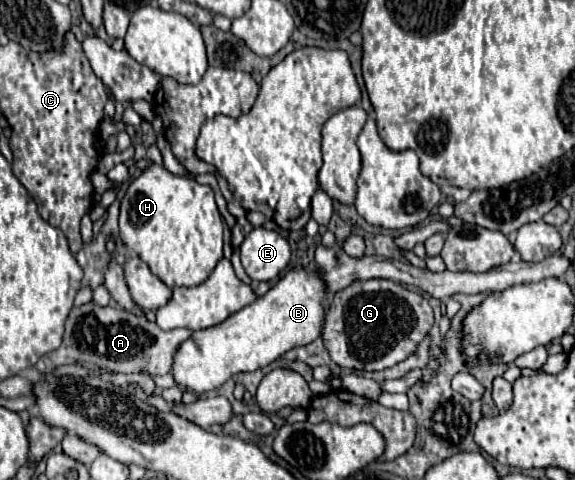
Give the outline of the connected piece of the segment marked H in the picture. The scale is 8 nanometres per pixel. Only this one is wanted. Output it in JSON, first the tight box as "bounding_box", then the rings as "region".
{"bounding_box":[120,164,224,288],"region":[[[150,164],[138,178],[134,178],[120,202],[120,240],[170,288],[198,286],[210,276],[216,262],[222,258],[222,230],[224,224],[214,200],[214,190],[196,180],[176,176],[162,164]]]}

